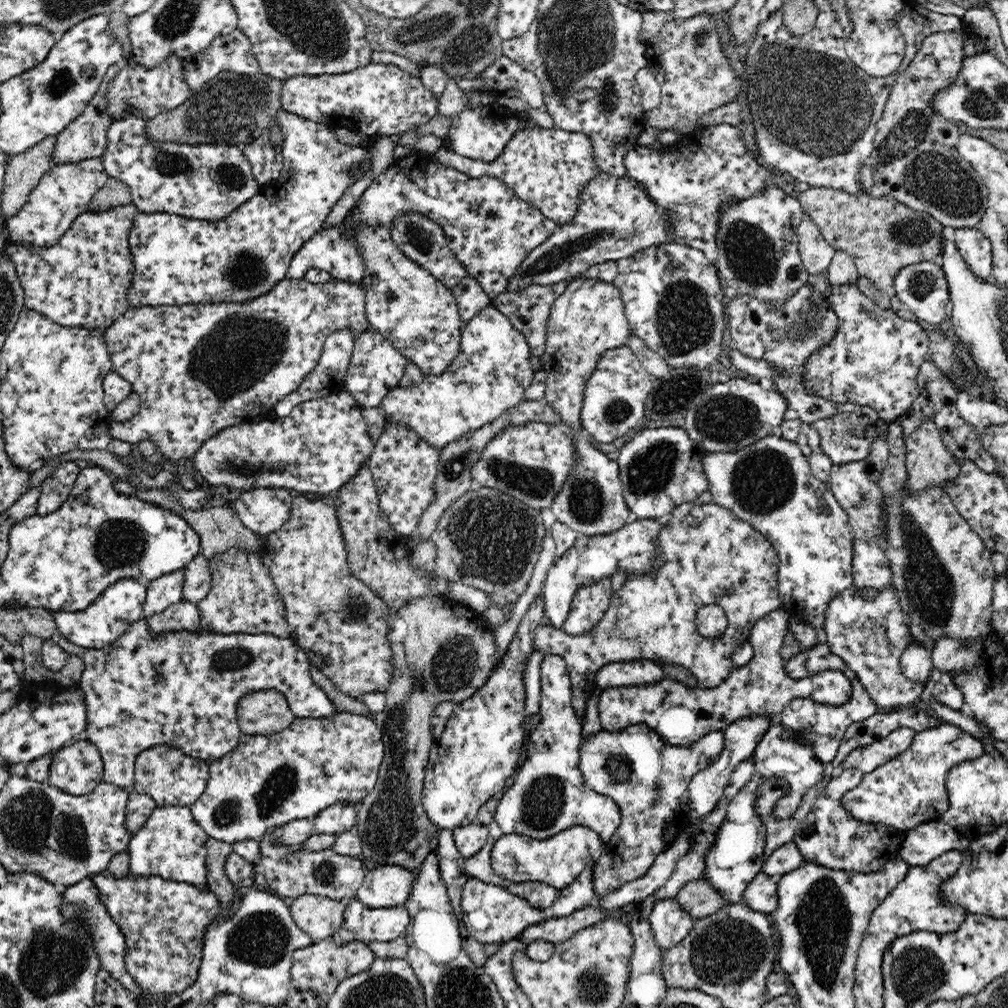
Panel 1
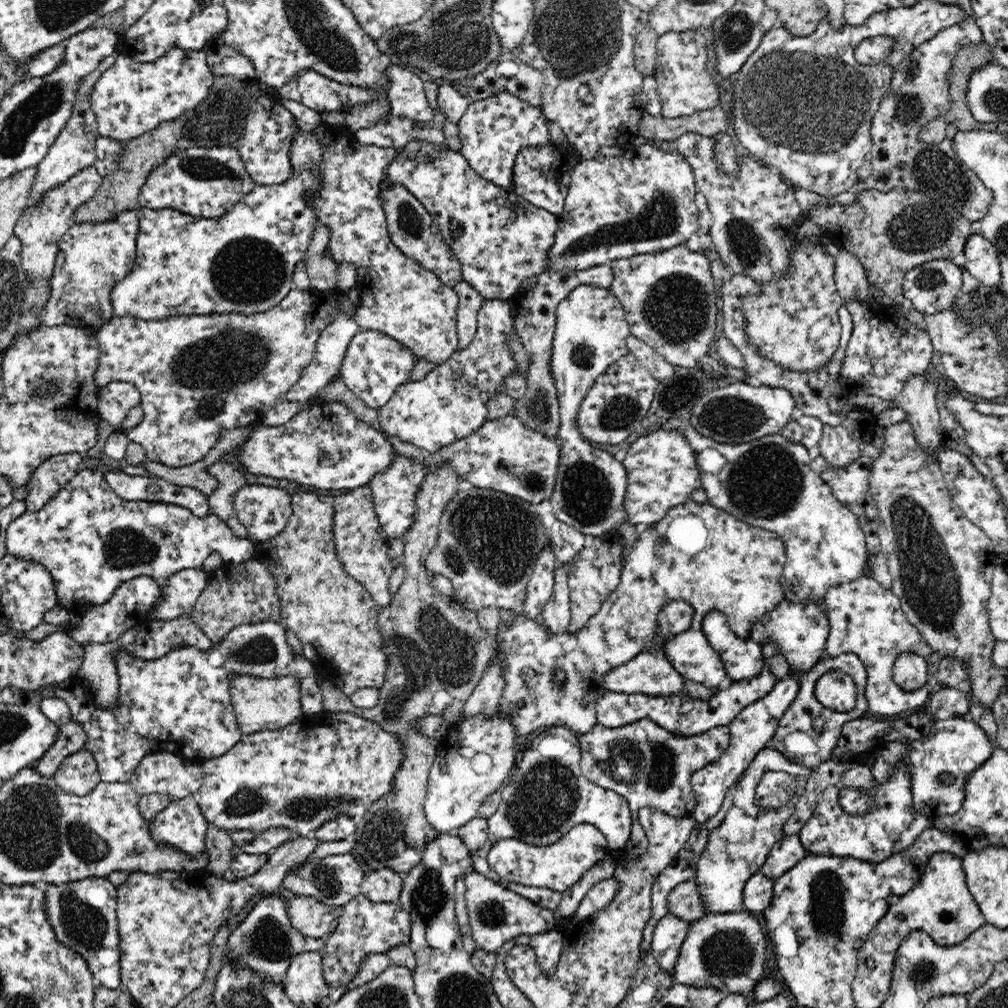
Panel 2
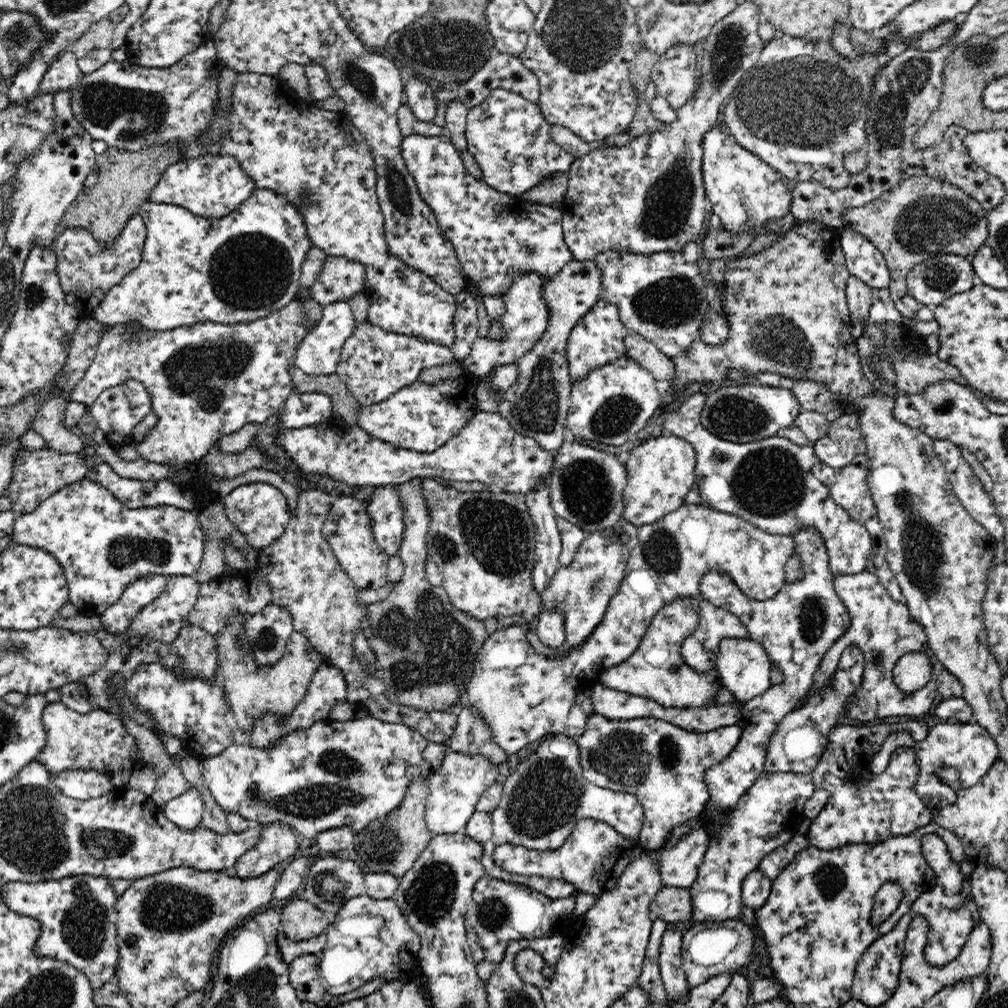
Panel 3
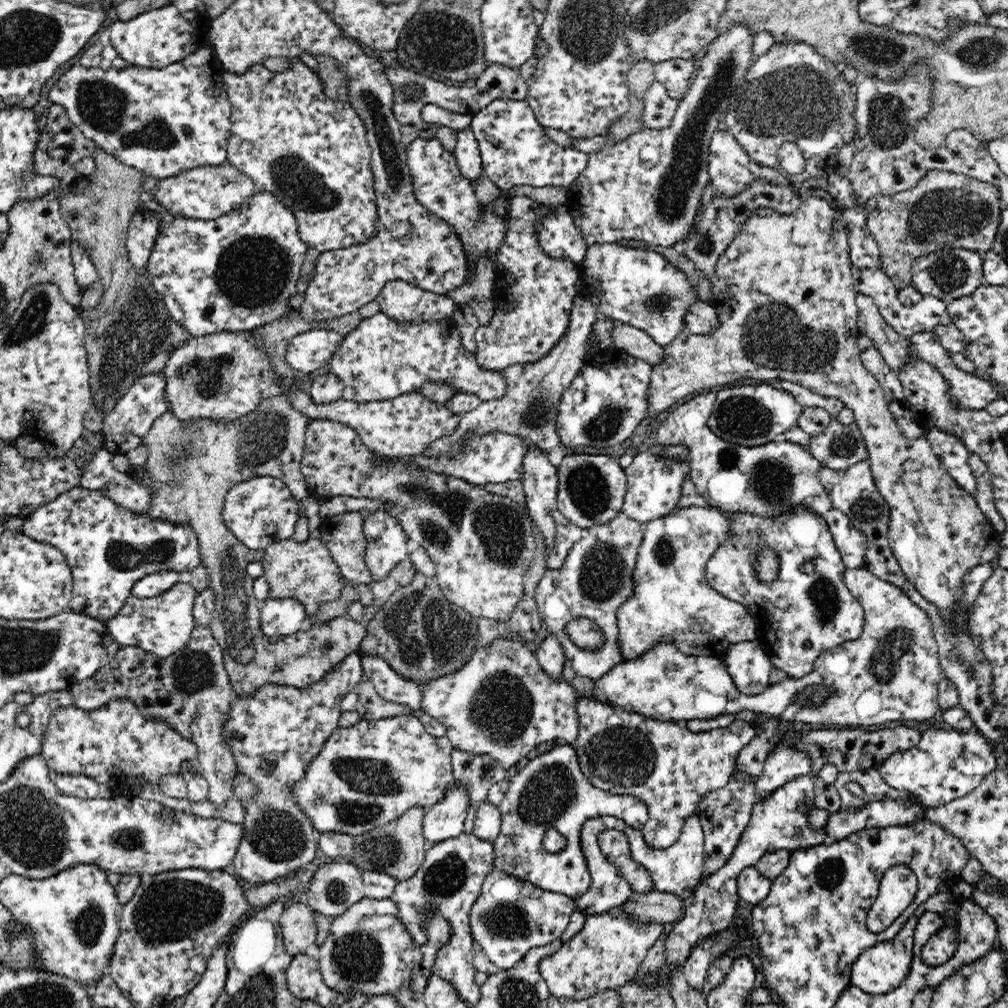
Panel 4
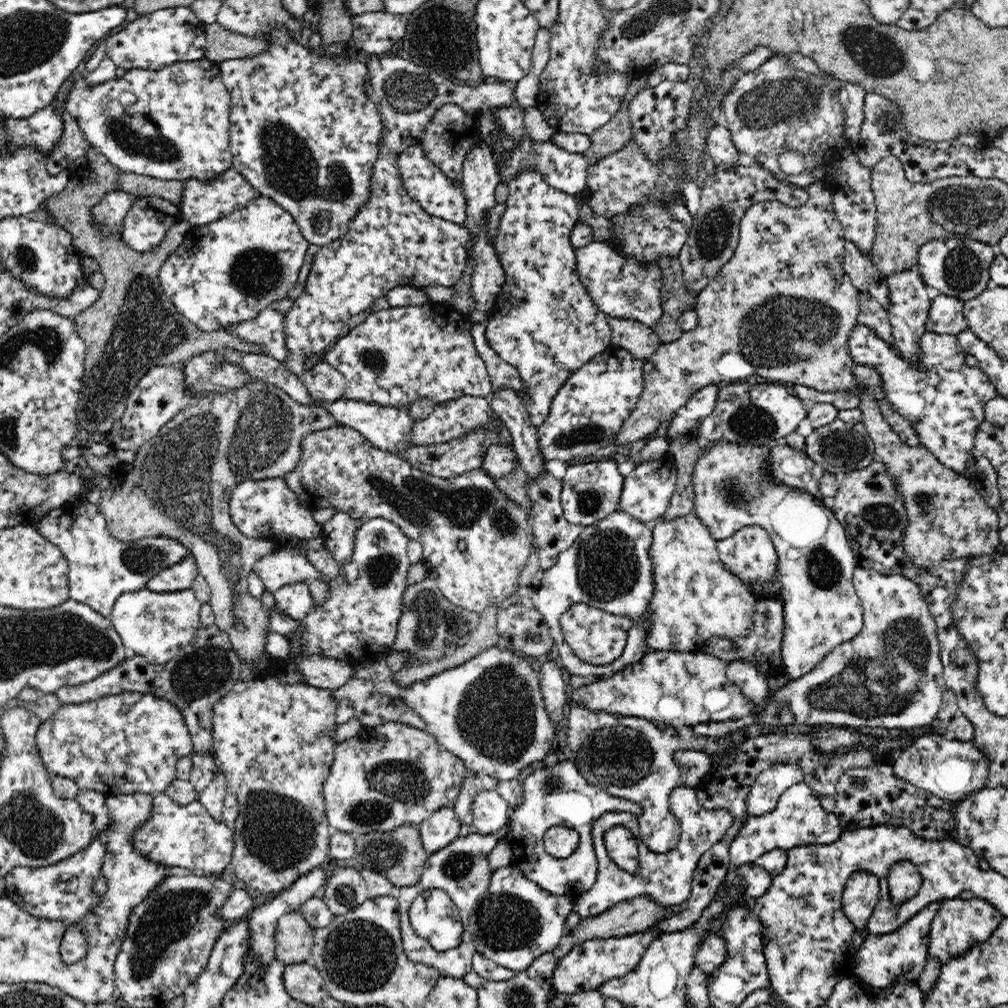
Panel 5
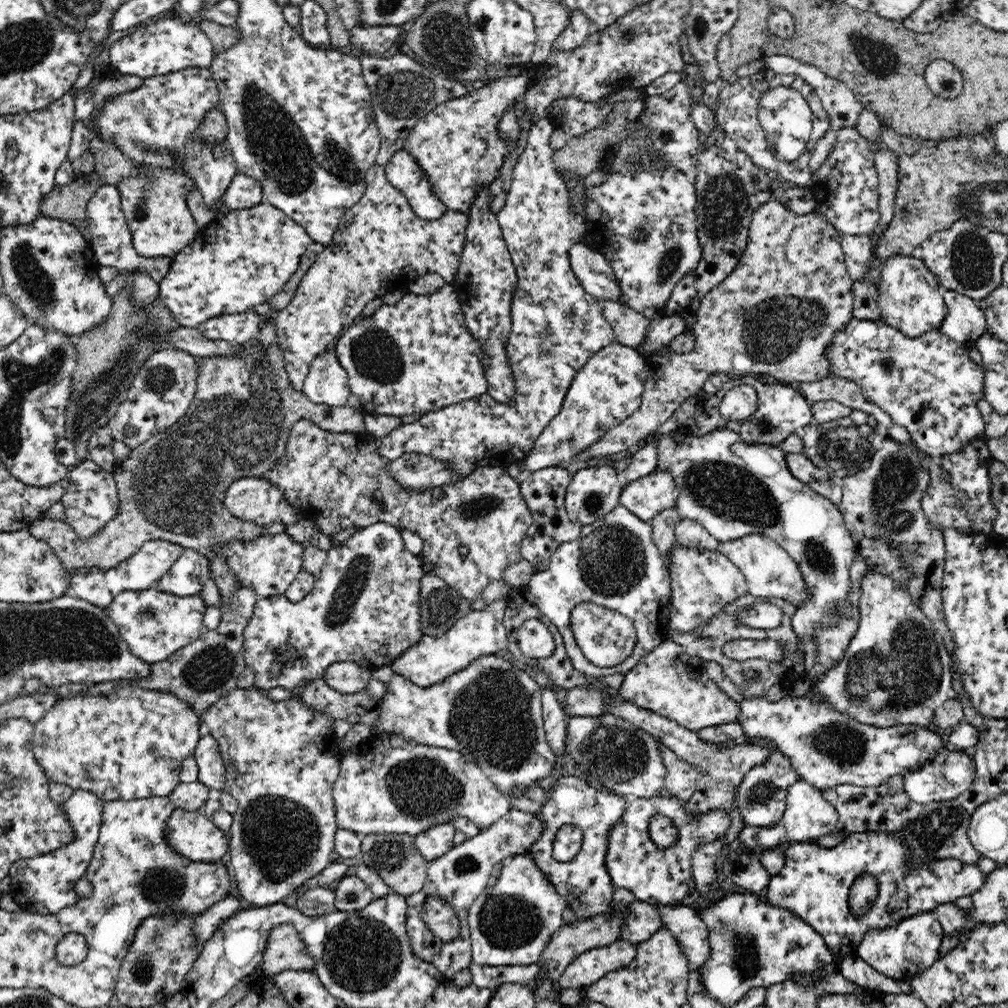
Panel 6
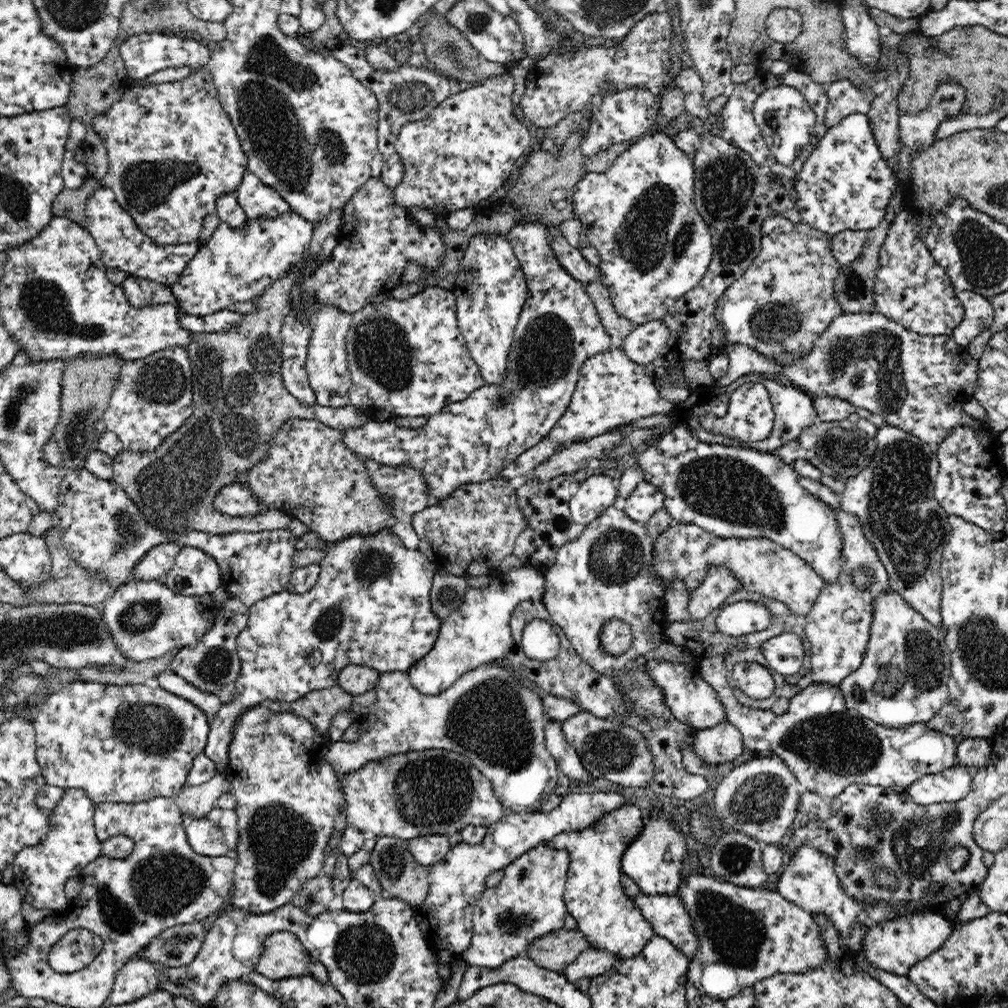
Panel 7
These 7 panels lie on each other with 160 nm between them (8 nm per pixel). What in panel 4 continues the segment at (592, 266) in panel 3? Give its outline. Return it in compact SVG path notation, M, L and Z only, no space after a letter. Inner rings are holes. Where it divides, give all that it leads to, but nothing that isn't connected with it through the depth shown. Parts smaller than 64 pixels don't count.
M580 271L578 272L578 280L579 286L576 296L572 300L568 328L558 338L554 347L548 350L548 354L544 354L536 362L521 363L503 369L507 384L505 396L501 396L499 399L482 401L476 409L464 413L458 428L450 436L439 438L430 443L423 454L428 456L445 454L448 456L452 448L458 448L460 438L466 436L468 430L473 430L477 434L486 434L486 432L492 432L492 430L513 434L522 437L529 443L534 443L540 451L546 454L561 444L557 433L558 405L564 391L572 384L578 371L589 359L586 340L588 340L592 324L596 322L596 316L598 316L598 309L592 304L590 291L586 291L586 287L582 283Z

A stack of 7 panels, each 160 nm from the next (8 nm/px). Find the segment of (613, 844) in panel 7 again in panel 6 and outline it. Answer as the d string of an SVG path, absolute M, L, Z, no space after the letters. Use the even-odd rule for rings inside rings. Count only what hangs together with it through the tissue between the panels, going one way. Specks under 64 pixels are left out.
M561 776L549 789L544 789L544 804L538 812L532 812L542 825L542 834L536 842L524 852L528 854L544 875L550 881L558 894L561 894L578 919L604 914L610 908L614 885L606 871L604 858L608 848L608 832L614 822L622 816L629 798L614 794L603 788L591 787L584 780L574 776ZM574 825L583 832L583 843L580 852L569 861L558 861L552 857L552 842L556 832L562 826ZM636 900L625 914L625 927L621 938L639 944L648 940L662 926L662 915L658 912L658 907Z

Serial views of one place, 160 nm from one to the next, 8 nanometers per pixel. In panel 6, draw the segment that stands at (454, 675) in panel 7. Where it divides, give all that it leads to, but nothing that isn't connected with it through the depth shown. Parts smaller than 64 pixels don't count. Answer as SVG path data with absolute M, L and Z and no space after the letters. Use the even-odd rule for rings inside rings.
M500 599L489 604L482 611L472 610L458 620L446 634L438 638L423 636L420 641L410 644L405 652L390 662L394 673L411 680L418 686L430 686L448 678L452 672L466 668L472 660L484 654L496 654L498 650L508 646L508 636L505 630L503 616L506 610L506 599Z

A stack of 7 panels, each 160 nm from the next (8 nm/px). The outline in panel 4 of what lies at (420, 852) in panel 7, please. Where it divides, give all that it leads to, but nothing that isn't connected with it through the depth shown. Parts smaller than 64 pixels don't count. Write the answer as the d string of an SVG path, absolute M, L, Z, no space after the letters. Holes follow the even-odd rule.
M454 778L442 795L444 798L426 808L423 818L423 835L429 845L464 833L464 818L471 804L467 786Z

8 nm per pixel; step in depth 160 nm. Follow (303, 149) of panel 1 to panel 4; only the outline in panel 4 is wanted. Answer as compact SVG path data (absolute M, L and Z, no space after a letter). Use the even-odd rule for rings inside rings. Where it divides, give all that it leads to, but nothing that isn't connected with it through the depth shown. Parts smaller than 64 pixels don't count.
M262 191L255 193L244 205L238 208L238 210L233 210L214 220L198 220L196 218L188 218L187 216L176 216L168 212L159 201L154 200L154 198L146 198L142 209L150 211L152 216L158 218L158 236L156 236L156 240L154 240L154 246L150 252L148 262L146 262L146 266L144 267L145 273L154 291L156 291L156 295L158 295L158 297L162 299L162 303L166 305L166 311L168 311L170 318L180 323L191 335L202 336L202 334L212 334L224 330L230 332L252 331L266 323L281 318L284 314L291 311L288 307L288 299L298 292L298 279L300 278L301 268L306 258L306 251L309 248L299 235L298 221L294 213L289 208L286 208L271 192Z

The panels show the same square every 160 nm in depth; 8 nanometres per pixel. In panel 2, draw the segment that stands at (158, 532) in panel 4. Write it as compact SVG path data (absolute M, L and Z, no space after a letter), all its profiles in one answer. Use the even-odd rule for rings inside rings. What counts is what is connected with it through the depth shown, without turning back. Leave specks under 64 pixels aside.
M84 468L70 479L62 492L58 492L42 510L18 516L7 529L5 536L7 554L40 564L48 569L54 581L56 604L79 617L96 604L110 600L118 585L137 576L149 576L154 580L167 579L186 568L201 568L211 553L218 553L224 562L244 563L255 558L250 538L240 538L215 515L197 518L190 510L174 504L126 501L119 498L99 470Z

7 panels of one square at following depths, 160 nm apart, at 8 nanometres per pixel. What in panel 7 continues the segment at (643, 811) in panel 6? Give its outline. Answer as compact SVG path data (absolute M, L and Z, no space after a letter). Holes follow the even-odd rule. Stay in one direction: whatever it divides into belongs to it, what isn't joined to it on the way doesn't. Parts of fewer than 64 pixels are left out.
M651 806L648 816L642 818L640 834L626 846L620 858L620 872L634 880L642 895L676 895L685 878L682 873L688 851L685 836L676 823Z

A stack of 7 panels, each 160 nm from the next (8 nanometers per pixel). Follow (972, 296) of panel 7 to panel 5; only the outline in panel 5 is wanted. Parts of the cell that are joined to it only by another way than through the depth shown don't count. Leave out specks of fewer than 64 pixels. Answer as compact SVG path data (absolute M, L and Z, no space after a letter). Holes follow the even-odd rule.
M942 293L930 300L924 328L928 332L951 335L968 329L968 323L962 315L962 301Z

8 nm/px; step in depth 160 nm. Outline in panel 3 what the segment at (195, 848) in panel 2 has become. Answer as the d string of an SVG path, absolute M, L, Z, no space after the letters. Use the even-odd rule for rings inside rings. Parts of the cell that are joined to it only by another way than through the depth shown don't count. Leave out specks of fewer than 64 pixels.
M189 785L184 794L169 800L162 807L162 813L178 829L191 831L200 827L204 807L204 799L200 791Z

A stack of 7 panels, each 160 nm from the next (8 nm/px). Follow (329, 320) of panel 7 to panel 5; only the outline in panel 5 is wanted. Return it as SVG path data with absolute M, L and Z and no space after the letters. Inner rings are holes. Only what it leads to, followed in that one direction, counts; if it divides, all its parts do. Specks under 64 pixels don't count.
M325 360L317 362L310 371L303 373L302 382L310 396L322 402L334 402L344 396L347 380Z

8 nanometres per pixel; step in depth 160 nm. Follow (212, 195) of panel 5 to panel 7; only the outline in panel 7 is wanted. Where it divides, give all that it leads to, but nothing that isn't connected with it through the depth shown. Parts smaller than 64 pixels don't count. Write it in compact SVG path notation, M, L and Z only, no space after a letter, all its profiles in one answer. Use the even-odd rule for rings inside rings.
M248 170L242 176L240 186L234 193L247 218L260 218L260 216L276 218L290 211L290 205L278 195L278 192L264 185L254 173Z

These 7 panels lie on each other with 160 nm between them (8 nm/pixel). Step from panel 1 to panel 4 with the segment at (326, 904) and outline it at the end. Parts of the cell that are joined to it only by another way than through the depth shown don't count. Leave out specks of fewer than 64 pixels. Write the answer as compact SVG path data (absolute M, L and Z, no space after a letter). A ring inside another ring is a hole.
M295 902L284 908L279 925L286 952L294 957L315 944L318 932L317 914L306 903Z

